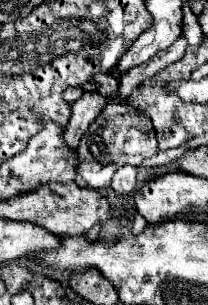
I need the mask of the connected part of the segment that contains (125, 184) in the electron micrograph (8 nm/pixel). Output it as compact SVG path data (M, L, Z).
M132 166L120 168L120 170L114 174L110 188L112 188L116 194L120 194L120 196L132 194L132 192L136 190L136 168L132 168Z

